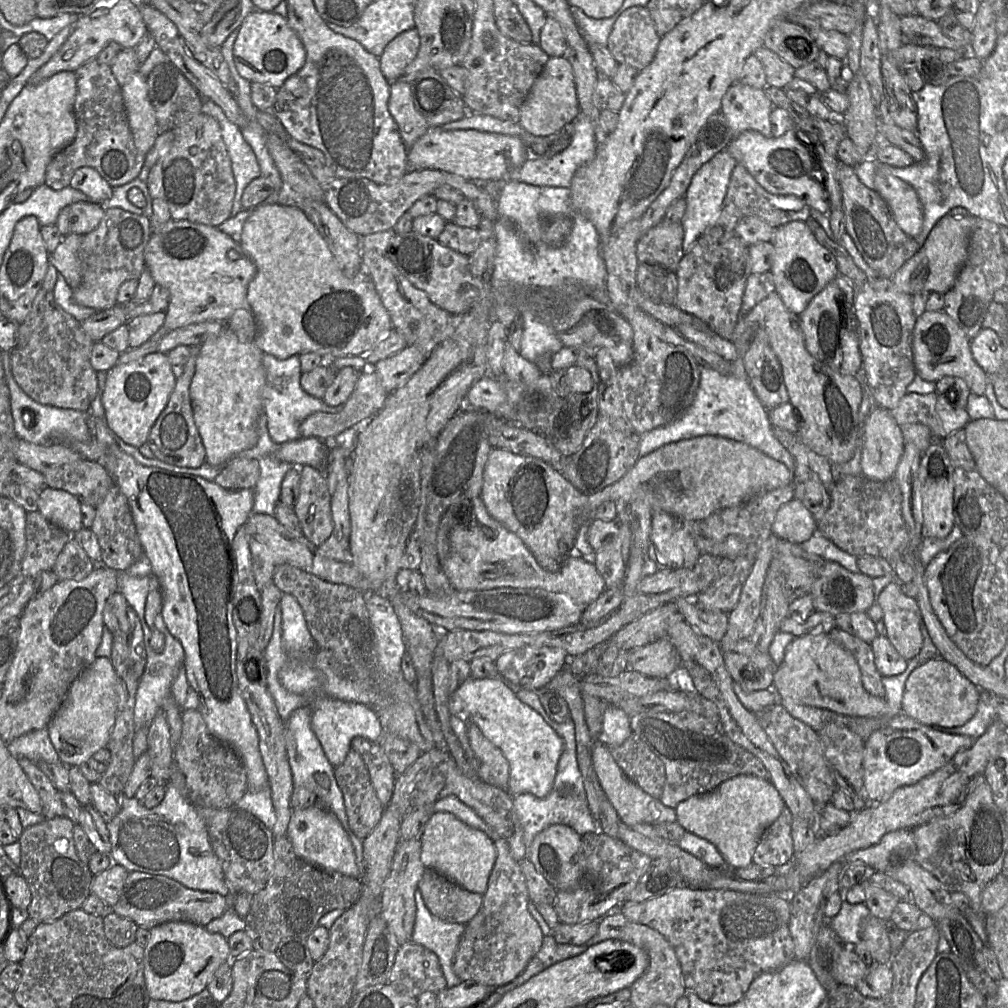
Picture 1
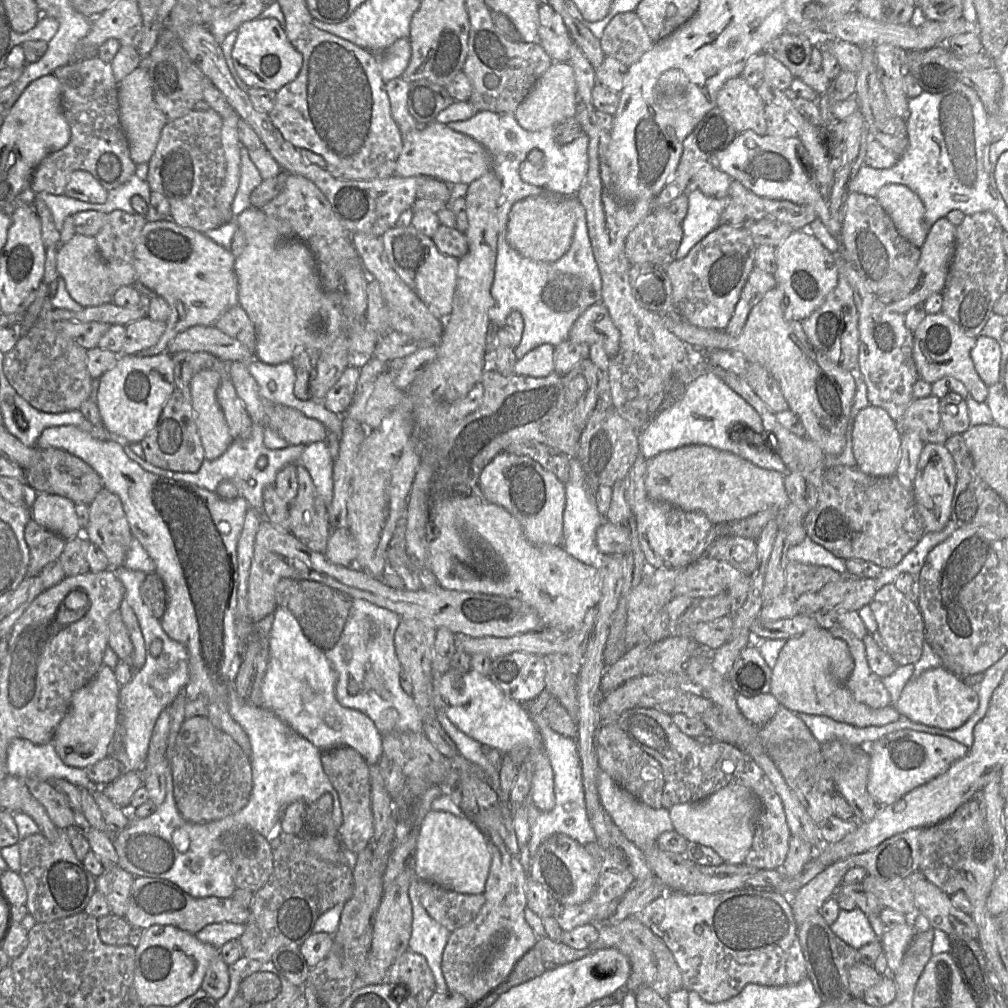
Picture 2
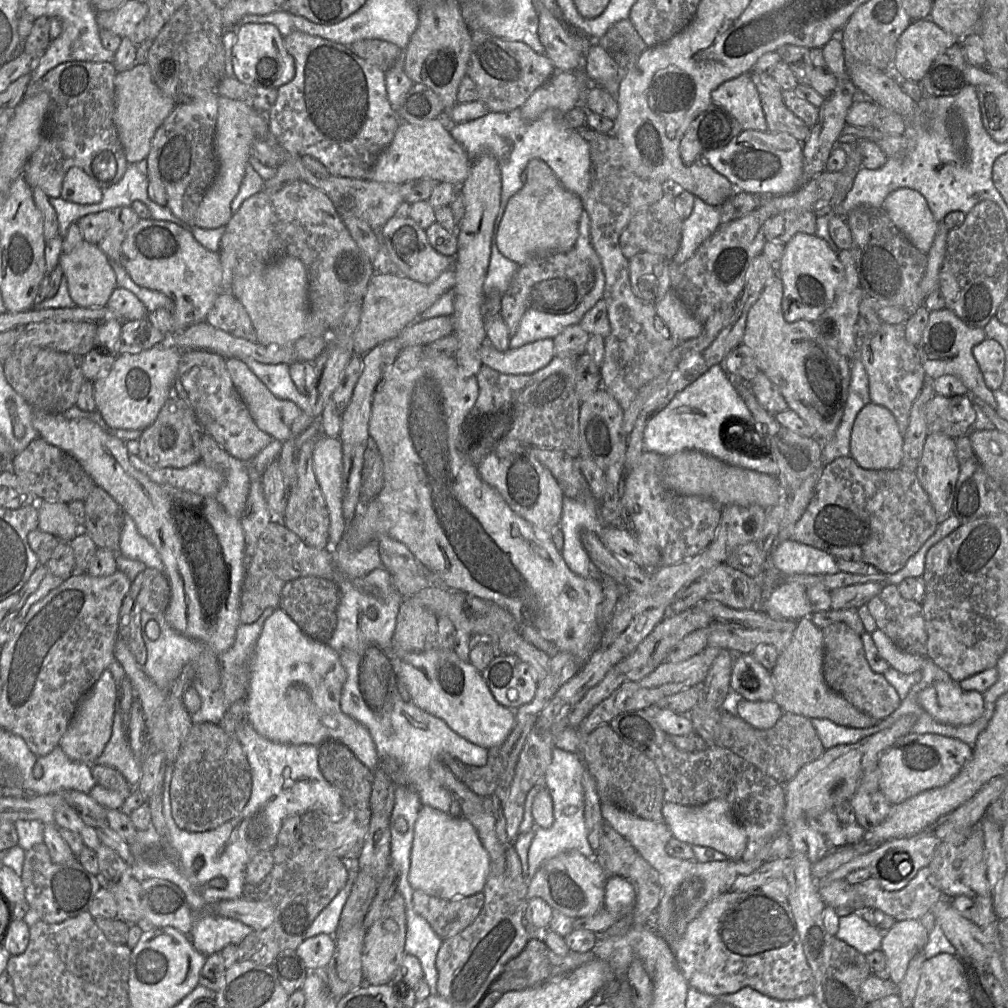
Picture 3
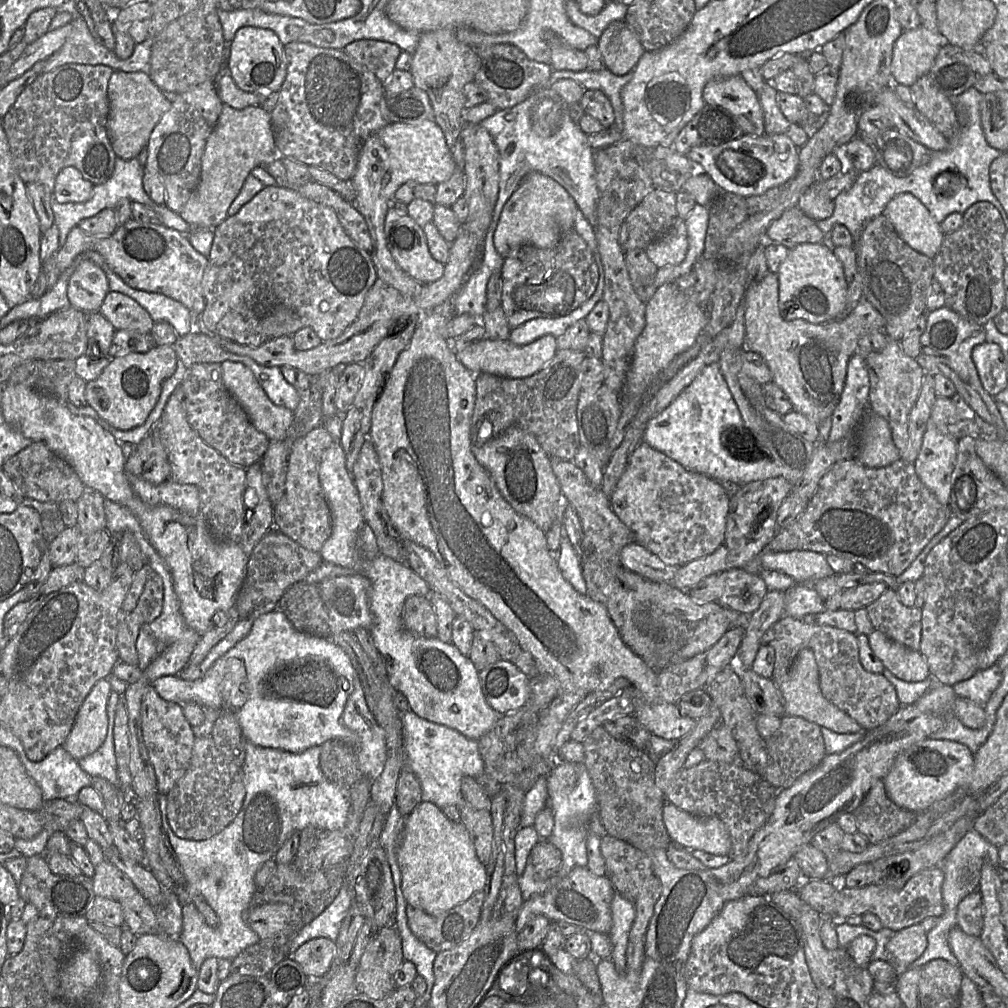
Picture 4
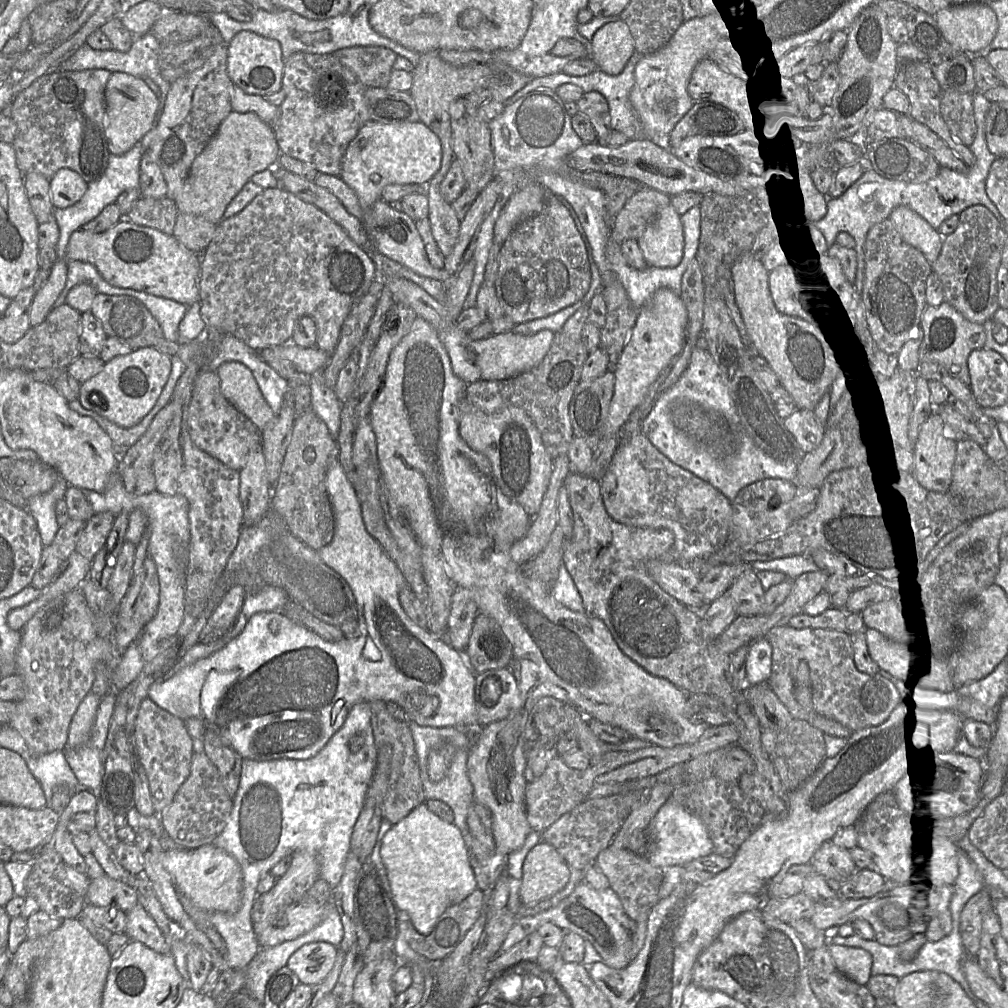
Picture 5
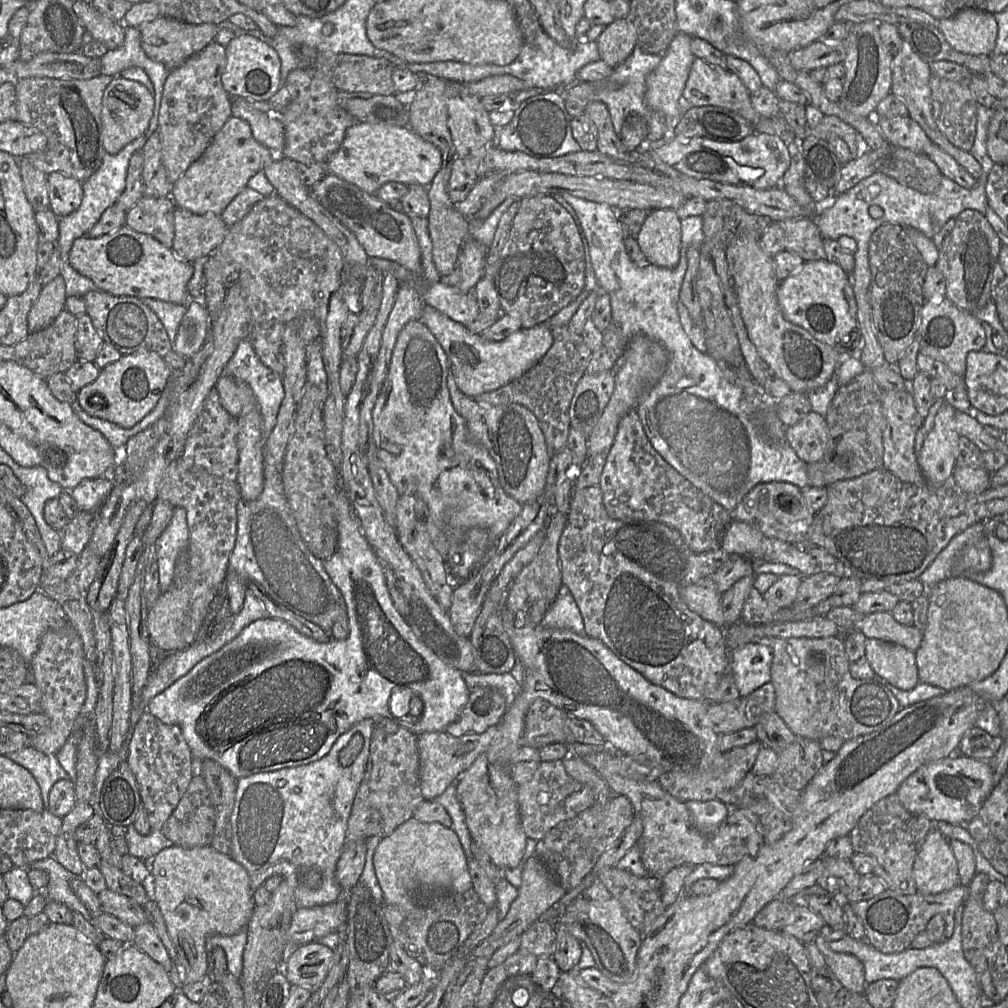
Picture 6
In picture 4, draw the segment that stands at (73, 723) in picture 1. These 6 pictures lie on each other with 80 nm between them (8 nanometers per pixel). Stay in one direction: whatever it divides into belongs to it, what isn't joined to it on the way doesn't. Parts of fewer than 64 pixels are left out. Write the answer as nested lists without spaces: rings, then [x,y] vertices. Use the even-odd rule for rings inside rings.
[[[102,678],[83,701],[63,747],[79,760],[94,753],[108,730],[107,703],[112,691],[109,678]]]

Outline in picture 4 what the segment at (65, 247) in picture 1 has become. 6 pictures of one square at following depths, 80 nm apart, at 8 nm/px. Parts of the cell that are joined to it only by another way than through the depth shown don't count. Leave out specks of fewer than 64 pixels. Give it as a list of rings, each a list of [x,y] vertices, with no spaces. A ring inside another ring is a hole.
[[[86,259],[72,273],[67,295],[72,307],[91,313],[99,311],[109,292],[109,282],[104,270]]]

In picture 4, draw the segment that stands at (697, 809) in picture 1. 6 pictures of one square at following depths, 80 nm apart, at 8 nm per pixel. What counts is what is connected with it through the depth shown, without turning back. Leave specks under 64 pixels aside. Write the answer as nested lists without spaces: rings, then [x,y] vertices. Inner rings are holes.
[[[667,802],[663,806],[662,817],[669,838],[677,846],[689,851],[730,855],[730,835],[719,818],[693,816]]]

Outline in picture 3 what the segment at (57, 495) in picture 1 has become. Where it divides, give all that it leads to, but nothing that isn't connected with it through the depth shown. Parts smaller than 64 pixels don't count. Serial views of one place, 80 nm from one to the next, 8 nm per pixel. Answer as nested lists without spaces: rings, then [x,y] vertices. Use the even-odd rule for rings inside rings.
[[[37,502],[38,528],[50,533],[60,540],[71,541],[82,530],[74,516],[70,513],[68,504],[61,502]]]

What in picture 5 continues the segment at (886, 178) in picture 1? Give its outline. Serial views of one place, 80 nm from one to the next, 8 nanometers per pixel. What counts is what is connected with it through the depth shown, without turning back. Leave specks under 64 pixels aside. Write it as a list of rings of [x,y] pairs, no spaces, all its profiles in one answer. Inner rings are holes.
[[[898,206],[890,214],[902,239],[923,253],[930,264],[933,264],[941,251],[943,236],[923,217],[907,206]]]

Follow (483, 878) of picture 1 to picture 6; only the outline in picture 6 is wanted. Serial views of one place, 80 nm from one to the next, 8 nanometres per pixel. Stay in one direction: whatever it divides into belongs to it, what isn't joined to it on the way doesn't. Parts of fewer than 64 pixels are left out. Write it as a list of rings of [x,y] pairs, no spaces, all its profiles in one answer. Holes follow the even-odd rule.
[[[413,817],[381,839],[374,854],[374,868],[385,902],[398,906],[415,920],[425,916],[426,908],[438,894],[464,893],[472,888],[468,861],[455,831]]]

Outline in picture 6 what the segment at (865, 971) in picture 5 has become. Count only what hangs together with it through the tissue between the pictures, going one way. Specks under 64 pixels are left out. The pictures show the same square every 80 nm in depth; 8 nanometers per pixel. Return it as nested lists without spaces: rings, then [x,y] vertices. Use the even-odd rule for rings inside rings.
[[[821,933],[815,937],[814,942],[825,957],[827,966],[844,988],[857,993],[865,992],[864,966],[856,956],[832,951]]]

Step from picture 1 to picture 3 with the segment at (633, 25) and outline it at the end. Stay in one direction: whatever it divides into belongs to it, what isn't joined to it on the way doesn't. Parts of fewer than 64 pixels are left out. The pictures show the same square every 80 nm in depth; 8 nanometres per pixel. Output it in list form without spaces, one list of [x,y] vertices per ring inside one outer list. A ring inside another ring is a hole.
[[[629,18],[614,23],[597,43],[610,55],[641,54],[648,48]]]

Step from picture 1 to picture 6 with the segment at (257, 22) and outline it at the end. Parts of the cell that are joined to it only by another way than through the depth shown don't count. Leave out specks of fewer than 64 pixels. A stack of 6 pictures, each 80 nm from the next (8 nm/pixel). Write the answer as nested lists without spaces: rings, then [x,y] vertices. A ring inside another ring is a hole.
[[[237,35],[226,46],[226,62],[221,82],[232,98],[244,98],[253,102],[269,100],[283,85],[281,61],[277,51],[253,35]]]

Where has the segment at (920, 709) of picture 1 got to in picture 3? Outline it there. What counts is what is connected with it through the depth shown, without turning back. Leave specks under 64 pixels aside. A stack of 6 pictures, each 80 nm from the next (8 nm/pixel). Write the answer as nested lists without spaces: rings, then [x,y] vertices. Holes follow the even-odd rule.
[[[952,679],[933,683],[918,694],[917,700],[928,715],[943,724],[969,725],[984,712],[982,694],[965,691]]]

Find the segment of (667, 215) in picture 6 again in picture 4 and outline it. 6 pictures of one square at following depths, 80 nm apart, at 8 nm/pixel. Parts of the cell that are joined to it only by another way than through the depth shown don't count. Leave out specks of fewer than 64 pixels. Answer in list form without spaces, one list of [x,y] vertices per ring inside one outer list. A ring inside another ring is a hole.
[[[678,218],[673,227],[664,236],[651,243],[645,251],[658,269],[682,263],[688,251],[684,219]]]

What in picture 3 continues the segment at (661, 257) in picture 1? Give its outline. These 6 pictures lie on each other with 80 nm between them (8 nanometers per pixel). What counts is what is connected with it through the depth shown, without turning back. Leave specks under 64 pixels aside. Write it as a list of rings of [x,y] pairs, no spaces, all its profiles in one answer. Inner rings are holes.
[[[665,192],[658,202],[632,217],[620,236],[622,252],[628,259],[639,252],[649,252],[669,262],[677,254],[682,240],[683,220],[676,211],[674,196],[671,192]]]

